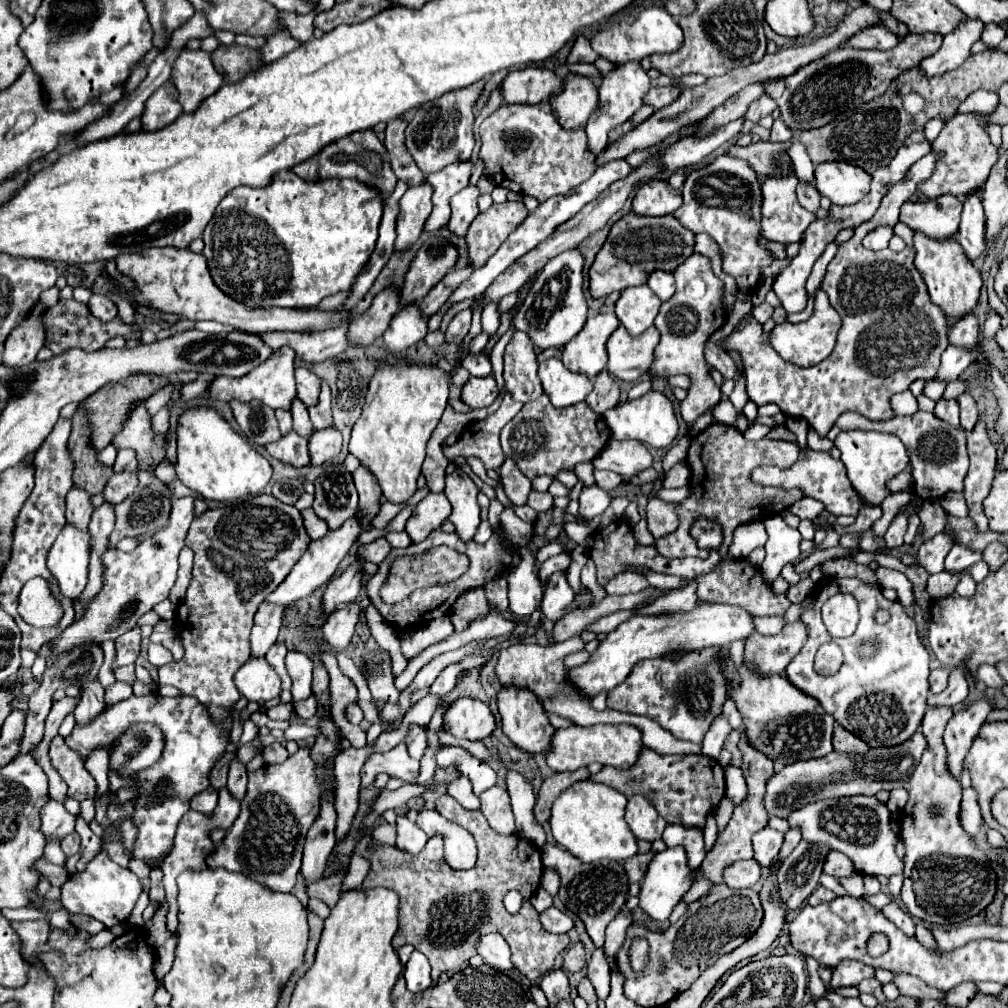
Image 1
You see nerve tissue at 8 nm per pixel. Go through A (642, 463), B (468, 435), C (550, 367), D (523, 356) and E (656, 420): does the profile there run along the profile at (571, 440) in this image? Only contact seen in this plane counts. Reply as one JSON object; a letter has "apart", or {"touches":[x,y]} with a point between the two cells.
{"A":{"touches":[602,451]},"B":{"touches":[501,430]},"C":{"touches":[558,407]},"D":{"touches":[533,400]},"E":{"touches":[607,426]}}

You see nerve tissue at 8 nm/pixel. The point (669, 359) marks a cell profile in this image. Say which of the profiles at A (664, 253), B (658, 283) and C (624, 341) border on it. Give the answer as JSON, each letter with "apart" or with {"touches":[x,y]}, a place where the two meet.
{"A":{"touches":[681,263]},"B":{"touches":[674,287]},"C":{"touches":[655,346]}}

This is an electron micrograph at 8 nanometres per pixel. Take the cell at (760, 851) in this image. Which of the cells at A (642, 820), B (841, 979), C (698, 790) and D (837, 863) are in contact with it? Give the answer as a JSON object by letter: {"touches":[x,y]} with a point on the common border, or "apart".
{"A":"apart","B":"apart","C":"apart","D":"apart"}

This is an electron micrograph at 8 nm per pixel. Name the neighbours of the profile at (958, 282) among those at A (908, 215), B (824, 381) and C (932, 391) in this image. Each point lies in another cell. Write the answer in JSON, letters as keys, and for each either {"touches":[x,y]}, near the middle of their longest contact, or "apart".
{"A":{"touches":[933,239]},"B":{"touches":[926,288]},"C":"apart"}

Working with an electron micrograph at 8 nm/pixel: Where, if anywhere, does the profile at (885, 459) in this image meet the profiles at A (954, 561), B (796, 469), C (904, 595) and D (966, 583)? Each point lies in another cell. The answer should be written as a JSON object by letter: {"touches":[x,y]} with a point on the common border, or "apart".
{"A":"apart","B":{"touches":[848,480]},"C":"apart","D":"apart"}

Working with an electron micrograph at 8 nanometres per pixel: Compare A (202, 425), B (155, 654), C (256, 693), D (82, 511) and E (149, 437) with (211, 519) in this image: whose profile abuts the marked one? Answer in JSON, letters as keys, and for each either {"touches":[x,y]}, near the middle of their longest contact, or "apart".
{"A":{"touches":[244,497]},"B":{"touches":[165,664]},"C":{"touches":[235,674]},"D":"apart","E":"apart"}

